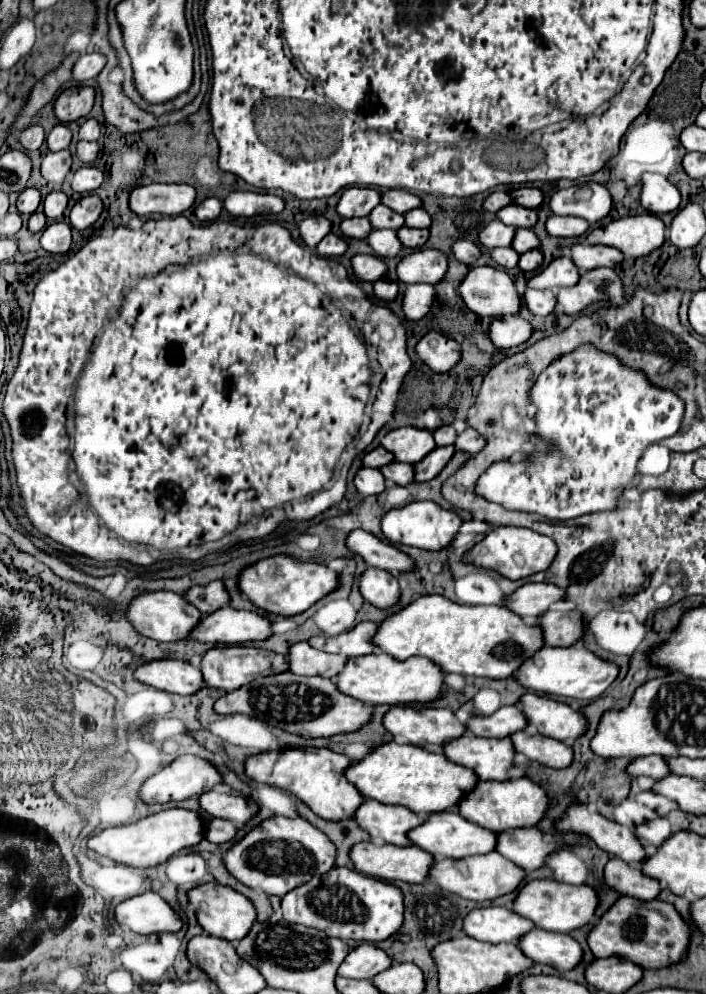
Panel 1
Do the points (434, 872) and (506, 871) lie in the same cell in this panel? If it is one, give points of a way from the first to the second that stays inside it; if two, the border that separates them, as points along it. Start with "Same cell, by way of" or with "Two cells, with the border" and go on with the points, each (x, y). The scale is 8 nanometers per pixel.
Same cell, by way of (453, 878)

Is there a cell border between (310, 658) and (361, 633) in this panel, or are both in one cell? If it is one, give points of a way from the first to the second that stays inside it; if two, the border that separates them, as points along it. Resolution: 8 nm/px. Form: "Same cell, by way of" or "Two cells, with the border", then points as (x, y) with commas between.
Two cells, with the border (308, 642), (309, 645), (313, 647), (313, 649), (318, 649), (319, 651), (324, 651), (325, 653), (344, 655), (348, 658)

